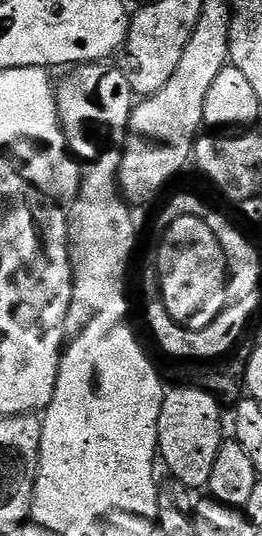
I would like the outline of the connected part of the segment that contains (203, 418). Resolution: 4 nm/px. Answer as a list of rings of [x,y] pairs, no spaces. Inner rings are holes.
[[[184,384],[181,390],[169,389],[164,395],[162,412],[158,420],[158,454],[168,465],[171,477],[186,484],[194,492],[207,487],[214,459],[222,441],[220,435],[221,403],[211,398],[205,390],[198,390],[191,384]]]

